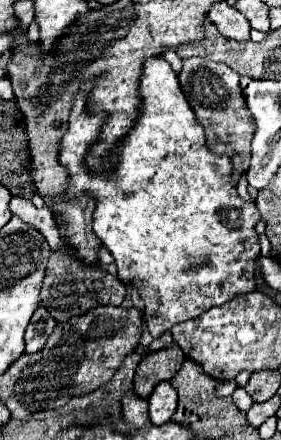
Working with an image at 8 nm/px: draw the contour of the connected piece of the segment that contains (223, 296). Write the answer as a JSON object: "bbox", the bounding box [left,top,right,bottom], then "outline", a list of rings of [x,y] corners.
{"bbox":[59,58,261,338],"outline":[[[151,58],[143,66],[141,98],[143,110],[135,128],[117,146],[119,164],[103,176],[87,172],[83,162],[91,144],[99,138],[101,126],[107,116],[89,114],[85,110],[91,82],[81,86],[75,98],[75,106],[69,116],[69,130],[61,142],[59,162],[69,172],[69,196],[89,192],[97,198],[93,232],[103,246],[113,254],[119,268],[119,280],[131,284],[145,302],[145,322],[153,338],[159,338],[171,326],[197,318],[213,306],[221,306],[239,294],[255,290],[255,260],[259,256],[259,238],[255,224],[261,218],[255,202],[243,200],[231,184],[231,160],[225,154],[213,154],[207,148],[203,126],[197,122],[183,90],[179,88],[177,74],[163,58]]]}

